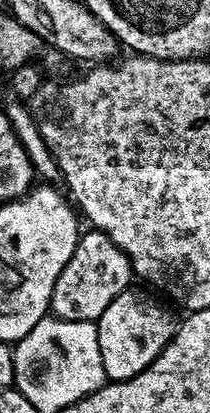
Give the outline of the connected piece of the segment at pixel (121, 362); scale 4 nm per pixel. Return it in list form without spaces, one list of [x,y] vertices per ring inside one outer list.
[[[128,289],[109,303],[109,308],[96,320],[98,345],[108,380],[127,380],[143,372],[175,335],[177,326],[172,313],[151,296]]]

